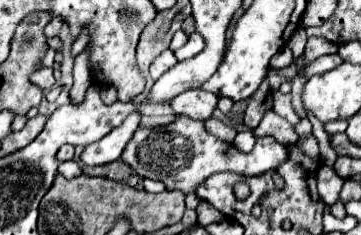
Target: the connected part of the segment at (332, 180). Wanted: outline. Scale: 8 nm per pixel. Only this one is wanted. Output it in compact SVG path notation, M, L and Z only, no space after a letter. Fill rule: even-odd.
M325 164L318 169L316 178L320 197L326 204L333 205L339 198L344 180L334 172L332 167Z

